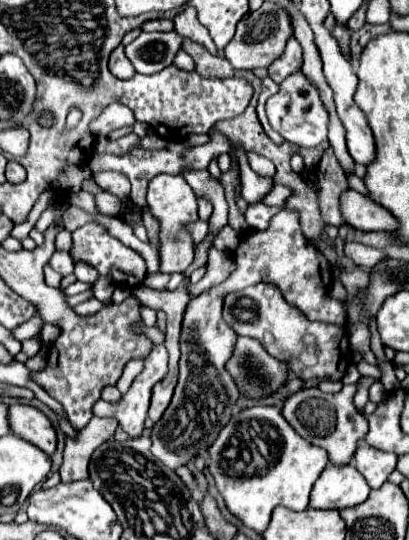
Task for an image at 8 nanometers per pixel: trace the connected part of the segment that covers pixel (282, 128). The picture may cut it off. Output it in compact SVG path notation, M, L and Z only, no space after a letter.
M302 72L292 74L290 78L286 78L280 84L280 90L266 102L266 114L268 114L272 128L278 134L282 134L284 140L288 140L296 146L312 148L312 146L322 144L328 136L326 108L322 106L320 98L318 98L318 90L314 90L314 86L310 86L310 82L306 82L306 78L302 78Z

